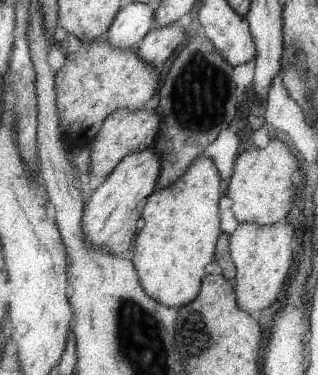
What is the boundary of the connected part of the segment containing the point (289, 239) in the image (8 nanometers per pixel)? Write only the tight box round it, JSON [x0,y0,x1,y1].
[230,222,298,313]

